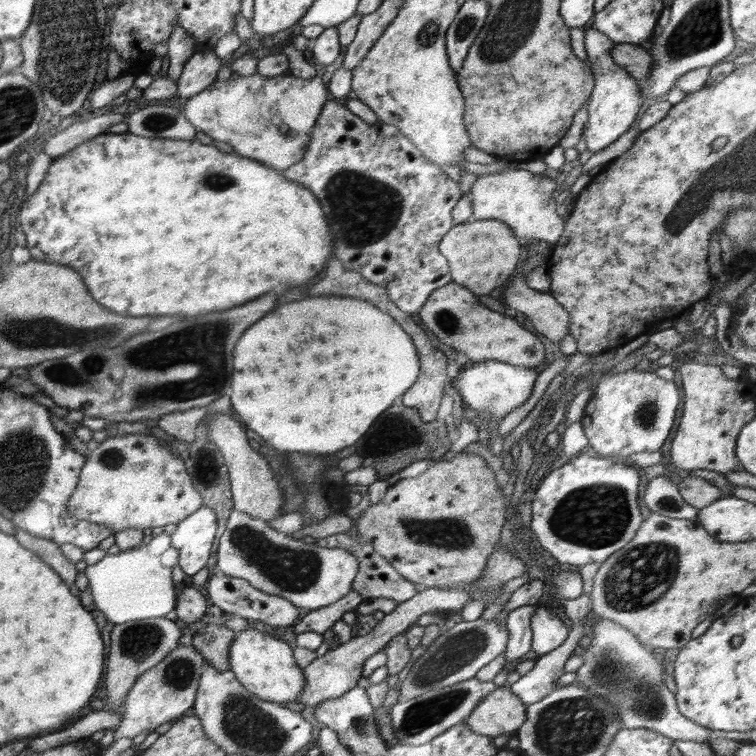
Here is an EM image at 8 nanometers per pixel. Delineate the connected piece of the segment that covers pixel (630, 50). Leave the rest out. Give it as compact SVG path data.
M616 43L611 51L614 62L622 66L630 76L638 80L646 80L650 76L652 58L645 46Z

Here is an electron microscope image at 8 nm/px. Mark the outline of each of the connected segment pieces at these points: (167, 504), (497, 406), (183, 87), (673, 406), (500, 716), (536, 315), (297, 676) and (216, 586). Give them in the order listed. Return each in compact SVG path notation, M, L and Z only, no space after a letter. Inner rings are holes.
M154 433L151 434L128 434L124 436L114 436L108 437L104 440L96 450L93 452L88 452L86 463L82 467L80 472L79 480L77 482L74 493L70 495L68 503L66 503L66 508L70 512L73 518L77 520L87 521L94 524L104 524L109 528L114 530L114 534L127 530L128 528L138 528L138 529L154 529L156 527L165 527L169 524L178 524L182 520L185 520L190 514L196 512L203 504L203 498L200 493L194 488L192 484L192 479L188 476L184 462L178 457L176 457L167 447L162 447L159 444L160 438L156 437Z
M496 360L472 362L470 368L462 368L456 378L456 389L462 401L470 411L489 413L494 424L502 421L506 415L525 404L532 395L539 372L524 366L514 366Z
M214 51L194 53L178 77L177 97L191 97L209 87L223 64Z
M632 368L614 375L600 373L597 377L597 388L579 421L588 437L589 450L600 457L624 461L632 454L660 451L670 436L680 404L678 384L665 380L651 369Z
M496 687L472 710L464 722L484 736L516 736L526 721L526 707L516 693L507 687Z
M522 271L514 282L508 283L502 296L507 305L521 316L527 316L536 332L546 336L552 344L560 344L570 334L568 311L549 292L532 290L522 280Z
M251 627L234 635L230 643L229 666L247 691L275 703L298 702L298 695L306 683L304 672L296 665L288 643Z
M220 573L210 577L207 586L207 594L213 604L230 615L236 614L236 616L260 621L269 626L288 627L299 620L299 609L290 600L260 592L256 588L252 588L246 579L242 580L242 578L234 578L234 576L226 576Z

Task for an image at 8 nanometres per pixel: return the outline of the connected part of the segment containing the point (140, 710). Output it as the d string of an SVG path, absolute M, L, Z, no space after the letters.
M192 645L180 646L166 655L165 660L157 666L138 676L134 686L126 692L124 713L121 714L122 719L114 733L115 740L133 739L144 730L150 730L151 733L165 722L172 722L174 718L180 719L188 708L193 707L204 666L203 656Z

